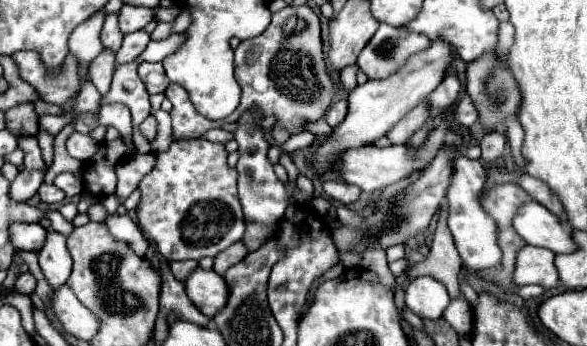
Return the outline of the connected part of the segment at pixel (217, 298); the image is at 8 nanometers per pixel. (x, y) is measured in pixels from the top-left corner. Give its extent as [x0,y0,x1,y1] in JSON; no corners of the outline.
[184,267,228,317]

